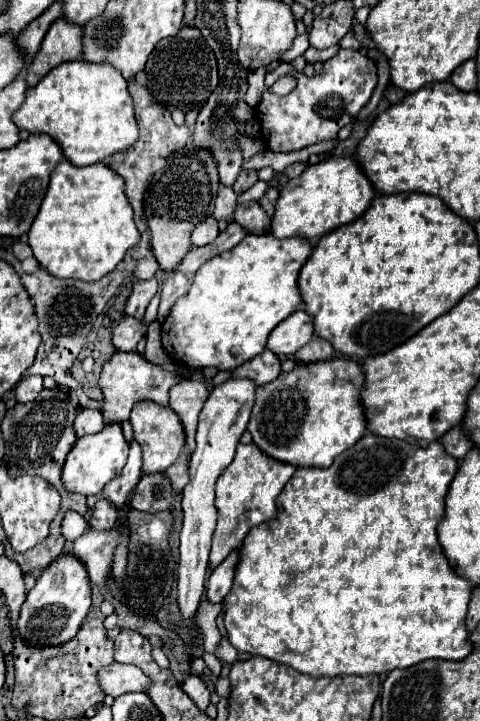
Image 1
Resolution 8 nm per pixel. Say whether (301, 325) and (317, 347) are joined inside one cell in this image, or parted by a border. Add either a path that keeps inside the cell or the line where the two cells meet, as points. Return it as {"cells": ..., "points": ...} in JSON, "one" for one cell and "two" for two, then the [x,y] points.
{"cells":"two","points":[[293,357],[300,348],[303,348],[310,342],[315,333]]}

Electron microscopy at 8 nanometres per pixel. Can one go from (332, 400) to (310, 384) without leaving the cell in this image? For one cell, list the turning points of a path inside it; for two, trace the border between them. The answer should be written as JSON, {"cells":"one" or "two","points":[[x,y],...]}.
{"cells":"one","points":[[324,388]]}

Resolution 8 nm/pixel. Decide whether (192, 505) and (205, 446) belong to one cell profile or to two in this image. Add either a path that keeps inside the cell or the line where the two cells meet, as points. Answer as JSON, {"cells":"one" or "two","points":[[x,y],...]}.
{"cells":"one","points":[[194,502]]}

